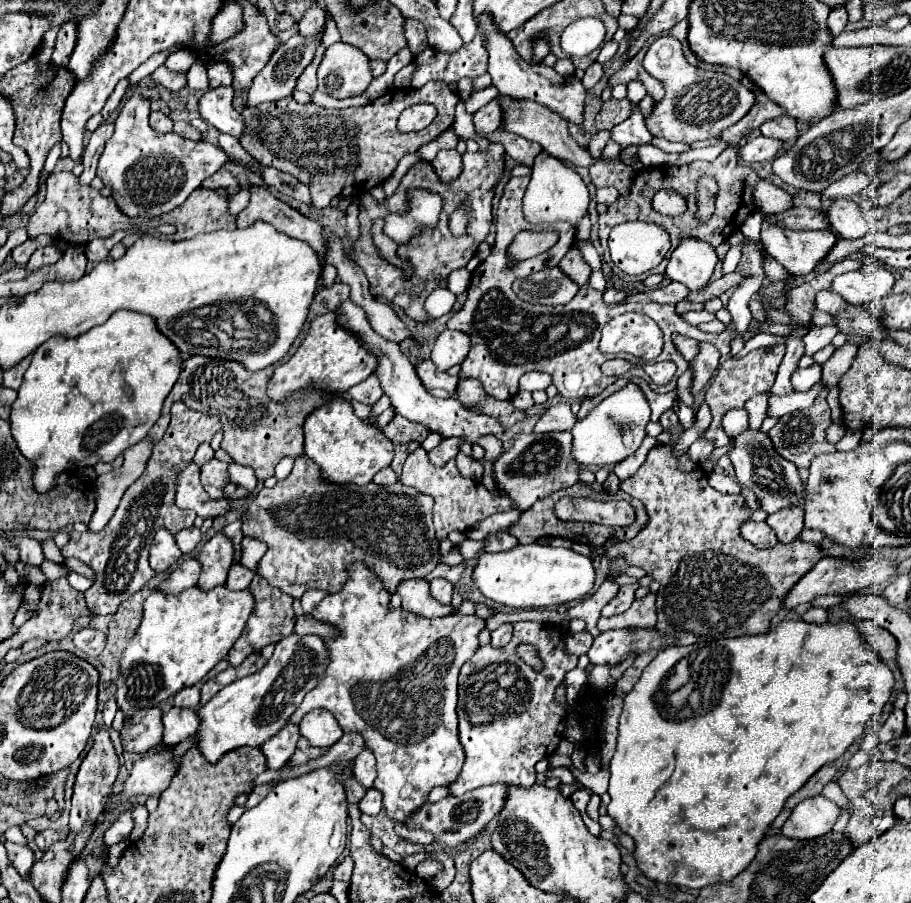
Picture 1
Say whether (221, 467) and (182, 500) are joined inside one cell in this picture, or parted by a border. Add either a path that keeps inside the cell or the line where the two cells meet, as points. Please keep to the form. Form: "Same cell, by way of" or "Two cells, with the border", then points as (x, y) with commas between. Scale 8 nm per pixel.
Two cells, with the border (201, 467), (201, 483), (204, 487), (204, 490), (208, 493), (208, 496), (210, 496), (210, 498), (214, 500), (223, 499), (223, 497), (225, 496)

